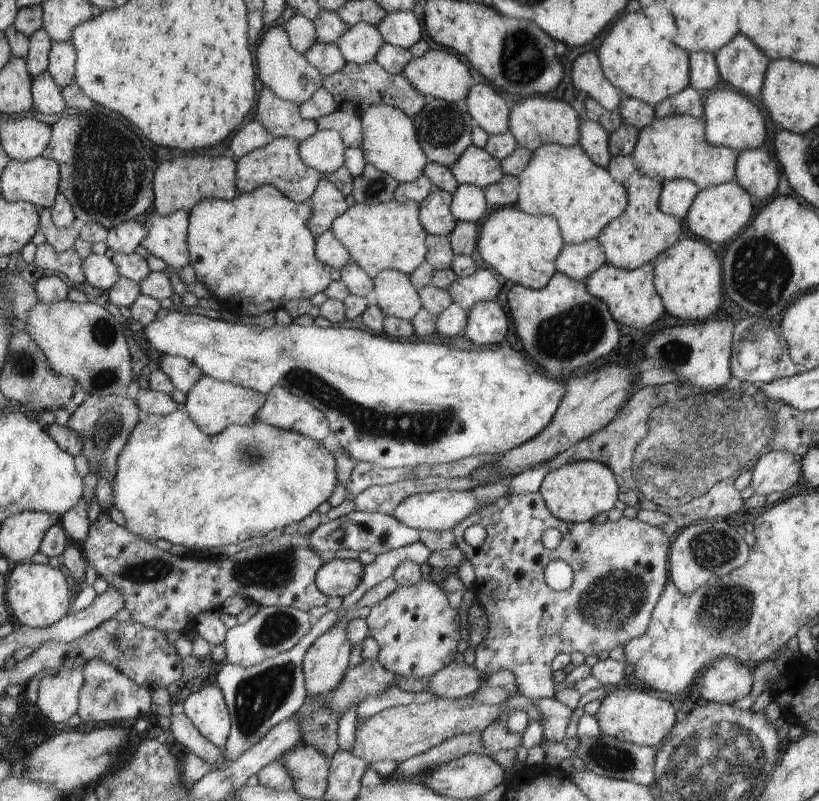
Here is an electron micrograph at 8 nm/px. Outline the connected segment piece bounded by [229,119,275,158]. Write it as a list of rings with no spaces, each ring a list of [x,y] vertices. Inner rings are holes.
[[[251,120],[246,122],[230,140],[229,148],[234,152],[236,158],[243,157],[260,147],[265,147],[275,139],[275,136],[261,123],[261,121]]]

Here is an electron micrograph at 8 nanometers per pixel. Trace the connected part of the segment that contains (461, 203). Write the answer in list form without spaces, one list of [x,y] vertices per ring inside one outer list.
[[[462,183],[453,192],[450,212],[457,221],[480,222],[490,208],[483,189],[475,184]]]

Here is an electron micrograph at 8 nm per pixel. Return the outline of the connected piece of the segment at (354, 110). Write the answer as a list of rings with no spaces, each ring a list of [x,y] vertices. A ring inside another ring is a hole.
[[[377,60],[363,65],[346,62],[342,70],[323,76],[321,86],[328,89],[336,98],[338,108],[359,117],[369,106],[390,105],[413,118],[422,112],[428,102],[428,97],[404,75],[388,72]]]

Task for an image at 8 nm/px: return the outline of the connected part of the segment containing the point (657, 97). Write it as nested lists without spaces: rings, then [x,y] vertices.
[[[636,12],[626,14],[602,38],[598,48],[601,67],[627,97],[634,97],[652,106],[677,95],[689,86],[688,52],[678,48],[672,38],[676,36],[676,22],[670,12],[662,12],[656,20]]]

